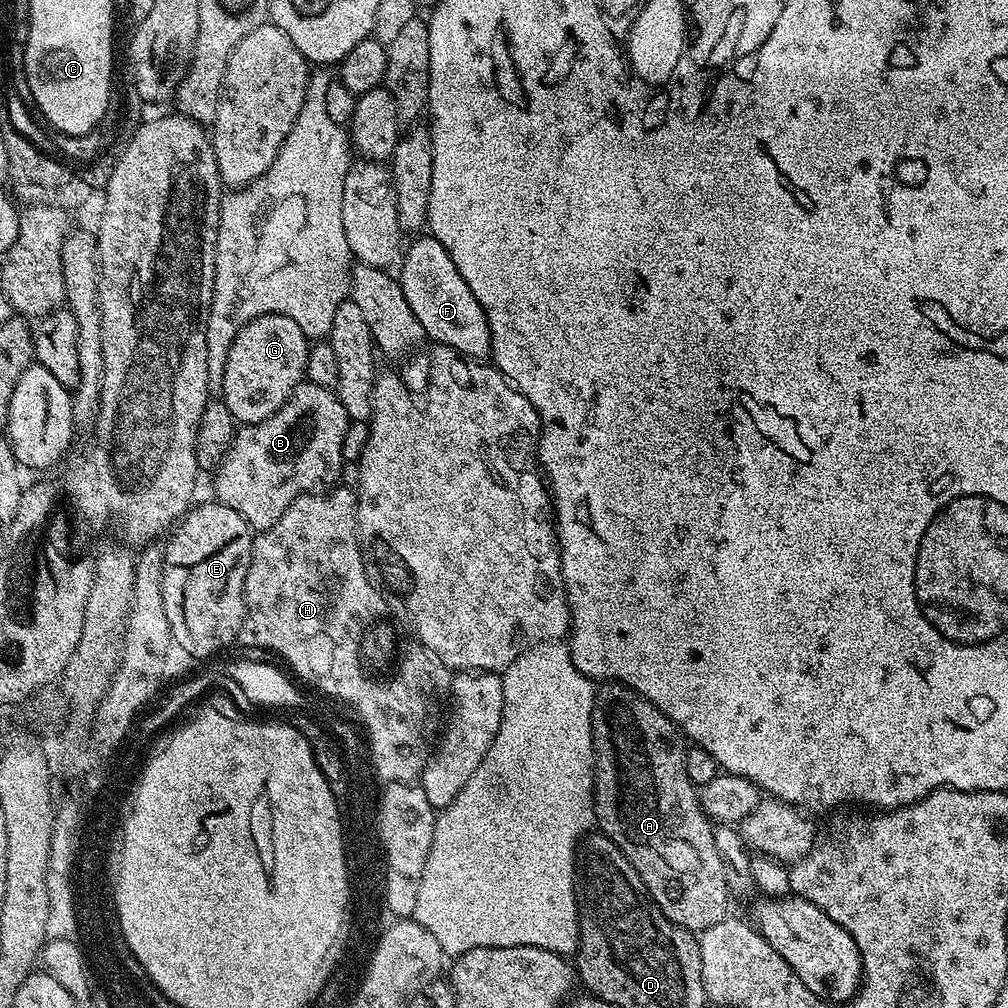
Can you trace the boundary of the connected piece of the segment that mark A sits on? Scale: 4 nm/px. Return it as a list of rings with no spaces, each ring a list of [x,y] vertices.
[[[604,682],[599,685],[596,704],[592,708],[592,759],[594,761],[592,798],[596,809],[595,823],[598,825],[599,831],[610,837],[622,855],[634,866],[634,870],[640,876],[643,891],[648,893],[659,912],[677,928],[685,928],[690,933],[699,934],[725,918],[724,907],[728,904],[730,885],[724,874],[725,866],[722,858],[715,850],[713,821],[709,820],[707,814],[702,810],[697,785],[692,784],[690,778],[686,778],[686,766],[684,765],[686,748],[685,745],[680,745],[680,740],[682,741],[682,736],[676,725],[666,718],[666,714],[659,712],[651,702],[639,696],[634,689],[625,688],[623,684],[615,682]]]

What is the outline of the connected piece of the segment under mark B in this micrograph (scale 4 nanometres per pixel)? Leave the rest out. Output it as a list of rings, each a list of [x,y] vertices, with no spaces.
[[[301,382],[296,385],[296,389],[292,391],[286,398],[286,402],[274,414],[270,414],[268,418],[257,424],[243,425],[235,433],[232,441],[229,442],[228,449],[224,457],[221,458],[219,464],[214,469],[214,477],[212,480],[212,488],[216,491],[215,499],[219,503],[230,506],[242,517],[248,524],[249,529],[263,530],[271,526],[274,522],[278,522],[278,518],[282,518],[282,514],[290,506],[290,502],[294,502],[294,498],[298,498],[304,492],[310,492],[319,489],[321,486],[327,485],[332,475],[342,467],[342,438],[348,429],[350,421],[346,410],[342,406],[342,402],[337,398],[335,391],[330,388],[323,388],[322,386],[314,386],[307,382]]]

